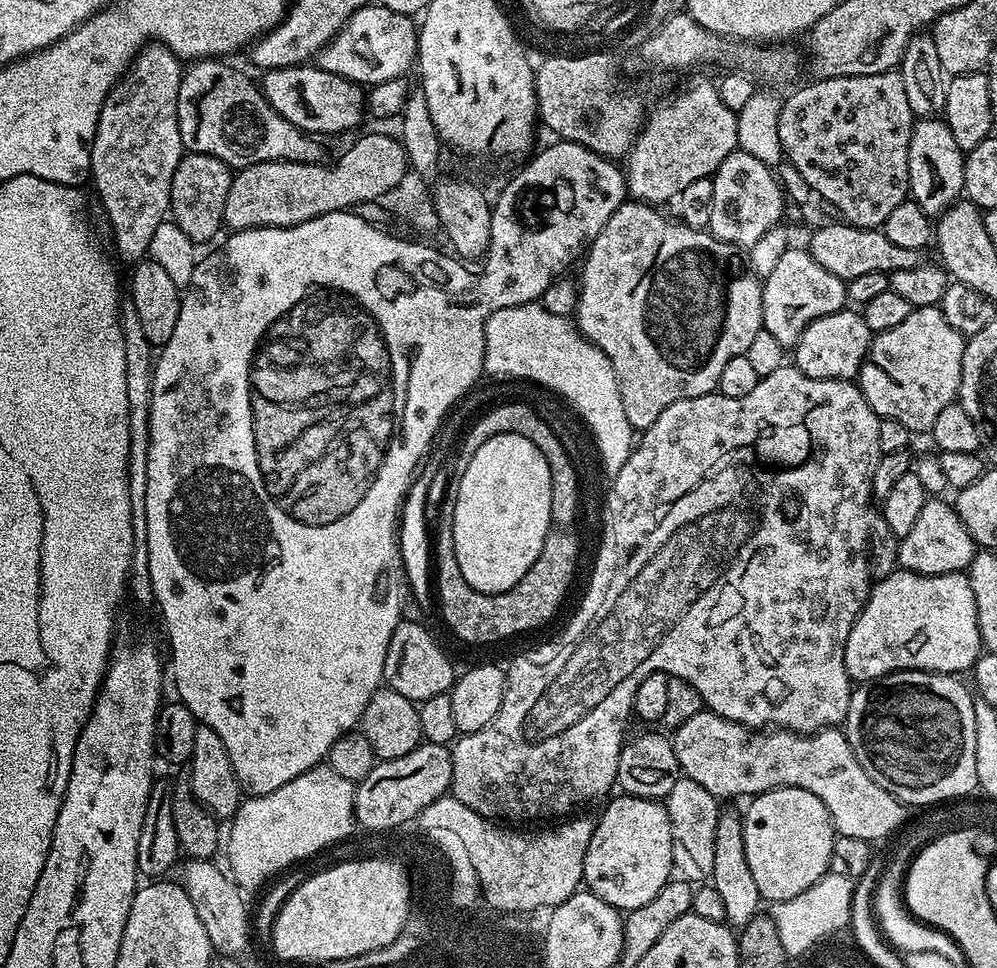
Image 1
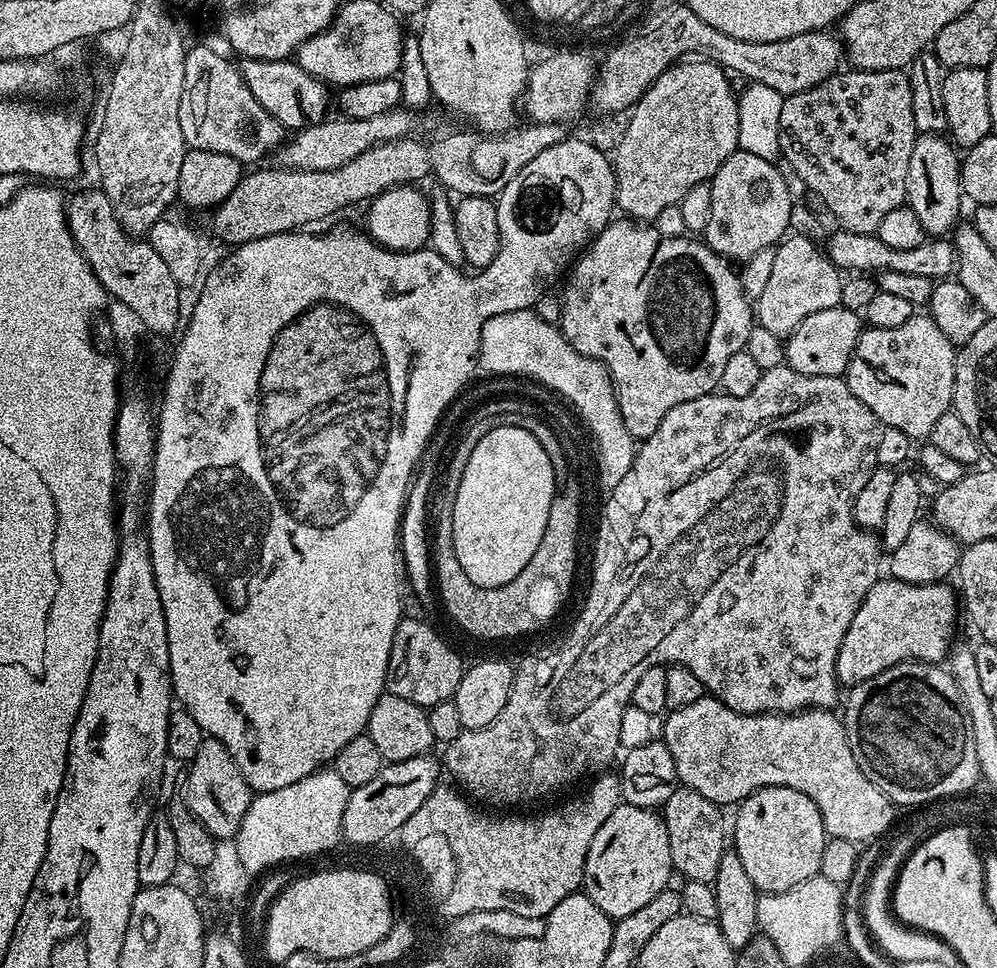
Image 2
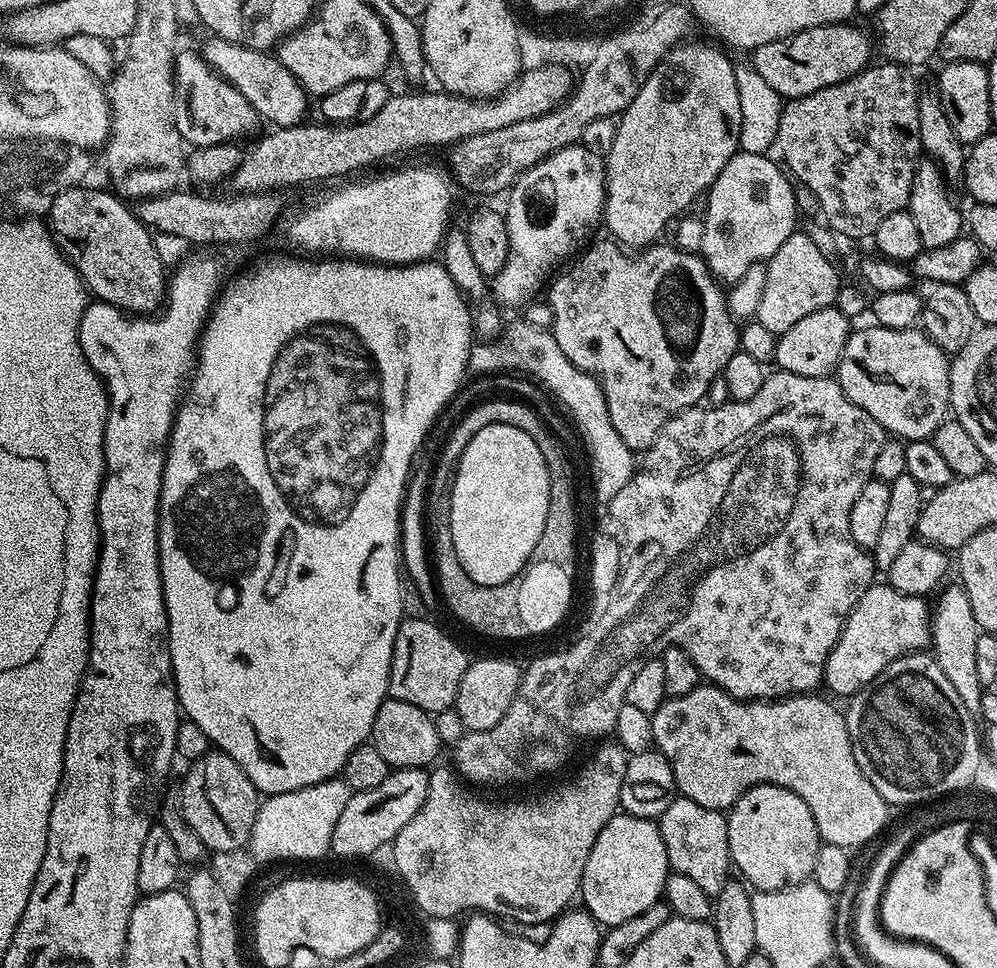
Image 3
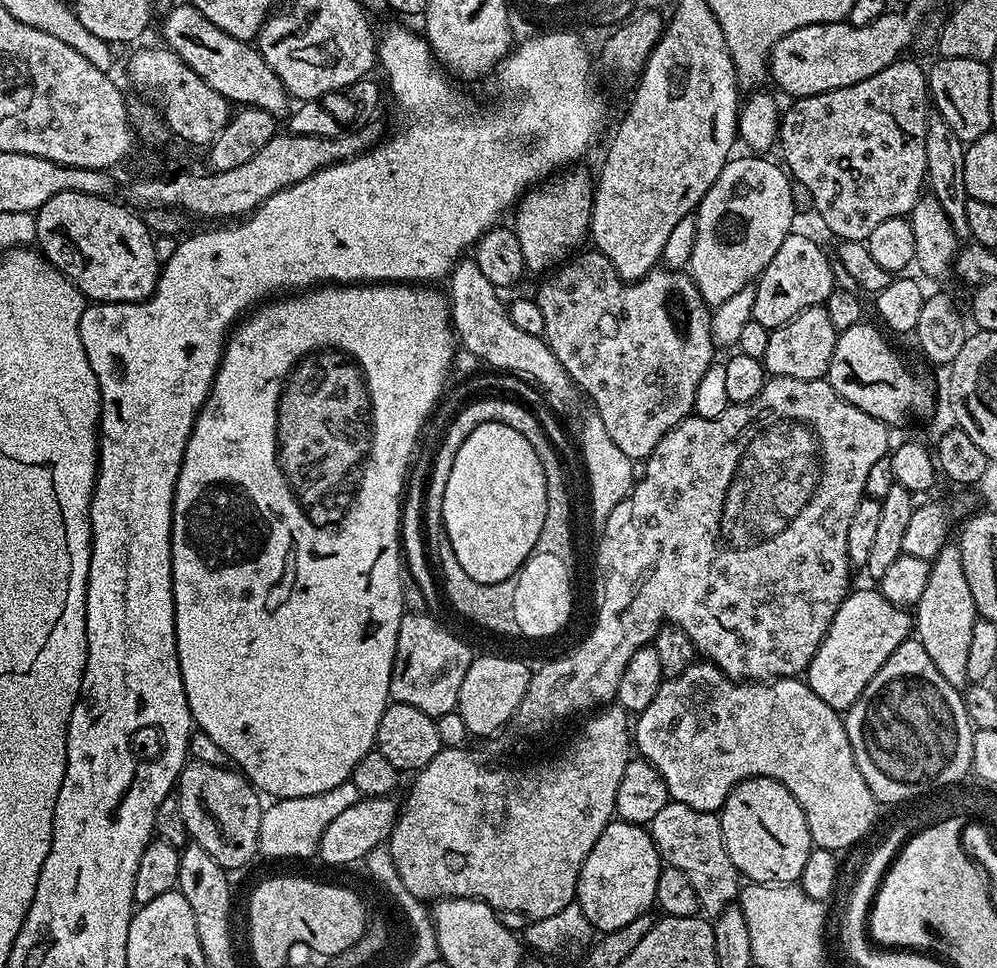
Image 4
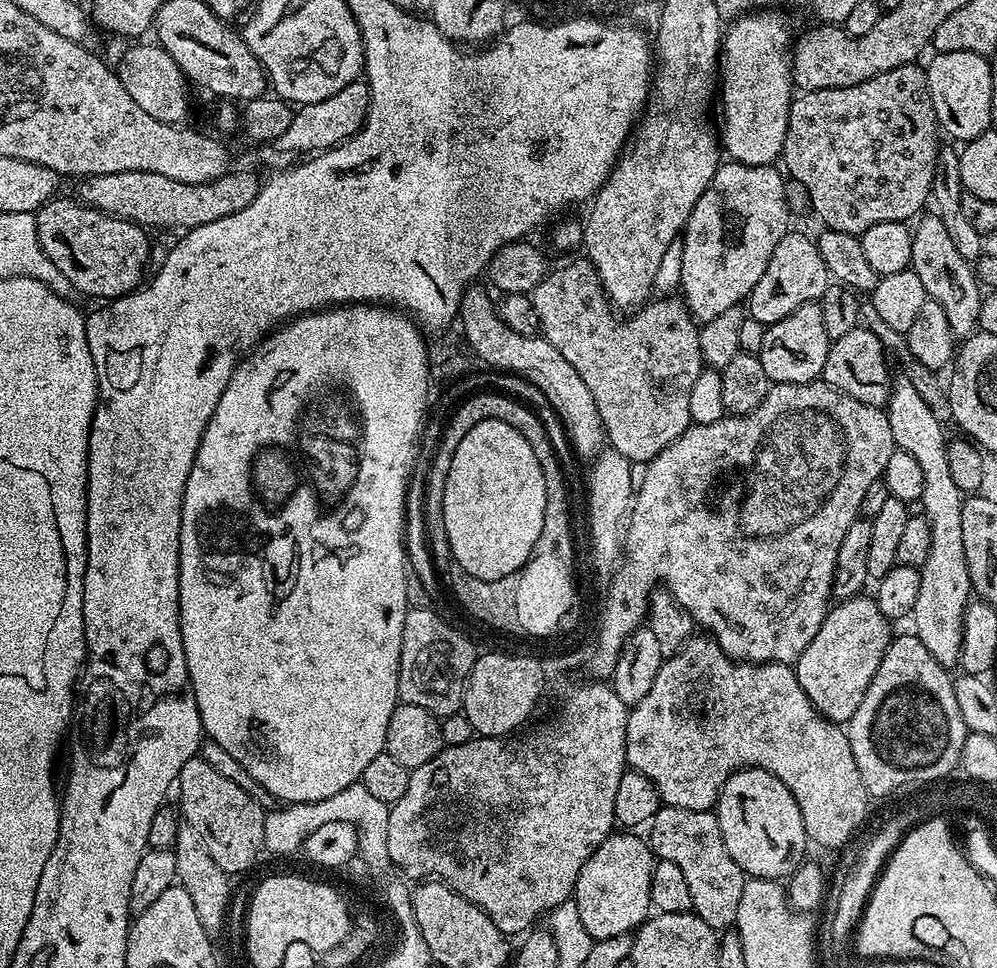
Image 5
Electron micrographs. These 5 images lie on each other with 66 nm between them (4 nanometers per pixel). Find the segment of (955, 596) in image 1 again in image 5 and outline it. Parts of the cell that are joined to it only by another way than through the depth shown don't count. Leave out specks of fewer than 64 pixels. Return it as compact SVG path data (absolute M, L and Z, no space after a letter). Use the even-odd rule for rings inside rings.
M871 595L852 596L829 607L822 626L818 626L818 634L814 634L810 646L802 650L794 665L798 686L806 690L806 698L810 698L810 702L825 718L844 726L854 710L858 710L894 639L894 632L888 628L891 628L890 622L882 610L878 610Z

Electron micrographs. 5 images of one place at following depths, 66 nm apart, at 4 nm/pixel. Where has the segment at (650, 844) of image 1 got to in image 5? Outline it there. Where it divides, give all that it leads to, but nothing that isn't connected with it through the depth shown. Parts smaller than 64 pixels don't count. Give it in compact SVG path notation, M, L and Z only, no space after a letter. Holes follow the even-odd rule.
M616 830L590 854L578 874L574 893L578 915L593 940L614 938L614 934L635 933L653 911L650 878L654 853L649 841L632 830Z

